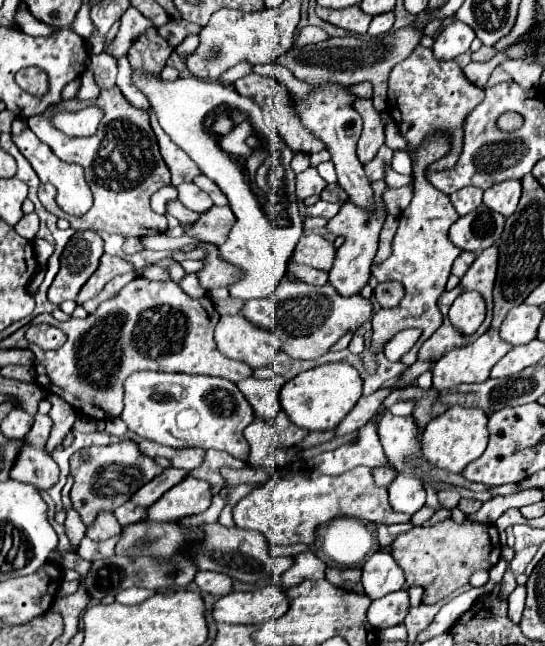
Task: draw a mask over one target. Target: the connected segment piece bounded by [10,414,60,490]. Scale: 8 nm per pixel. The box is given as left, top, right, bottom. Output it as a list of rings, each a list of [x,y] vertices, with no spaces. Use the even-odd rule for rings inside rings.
[[[36,414],[36,422],[26,436],[26,448],[22,448],[10,478],[28,482],[32,486],[40,486],[42,490],[50,490],[52,486],[58,484],[58,474],[60,468],[56,462],[44,452],[44,444],[50,436],[52,430],[52,418]]]

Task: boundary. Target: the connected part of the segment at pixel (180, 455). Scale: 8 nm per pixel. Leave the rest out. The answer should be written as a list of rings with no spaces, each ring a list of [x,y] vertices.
[[[128,432],[126,434],[126,438],[130,438],[130,440],[138,440],[138,444],[140,444],[140,450],[144,452],[144,450],[150,450],[150,456],[164,456],[164,458],[168,458],[170,462],[172,462],[172,466],[176,466],[176,468],[184,468],[186,472],[192,472],[194,468],[198,468],[202,462],[204,462],[204,450],[200,450],[200,448],[194,448],[194,450],[172,450],[172,448],[164,448],[164,446],[160,446],[160,444],[152,444],[150,440],[140,440],[136,434],[132,434],[132,432]]]

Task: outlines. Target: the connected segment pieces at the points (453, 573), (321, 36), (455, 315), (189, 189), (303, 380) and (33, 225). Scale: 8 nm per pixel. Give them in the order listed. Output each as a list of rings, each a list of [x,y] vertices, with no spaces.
[[[448,518],[430,528],[414,526],[412,530],[398,534],[392,542],[392,556],[404,570],[406,584],[424,588],[422,602],[436,604],[456,588],[468,584],[476,570],[490,570],[500,558],[500,546],[496,544],[496,538],[492,544],[490,524],[456,524],[452,518]]]
[[[304,26],[304,28],[298,32],[298,36],[296,36],[294,44],[292,44],[292,50],[294,50],[294,48],[308,46],[308,44],[322,42],[322,40],[326,40],[326,38],[328,38],[328,34],[326,34],[322,28],[318,28],[318,26]]]
[[[468,292],[458,296],[450,310],[452,326],[464,336],[472,336],[482,324],[484,316],[486,316],[486,306],[478,292]]]
[[[184,182],[178,186],[178,200],[198,214],[206,212],[212,206],[210,196],[204,190],[200,190],[194,182]]]
[[[344,362],[324,364],[288,380],[280,390],[280,406],[292,424],[308,432],[334,430],[362,396],[362,378],[356,368]]]
[[[32,212],[32,214],[24,214],[22,220],[16,224],[16,232],[28,240],[32,240],[38,232],[38,216]]]

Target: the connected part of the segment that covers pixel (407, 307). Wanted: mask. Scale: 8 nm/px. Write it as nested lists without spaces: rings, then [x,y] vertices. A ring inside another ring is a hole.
[[[380,112],[380,118],[386,126],[386,144],[394,150],[394,148],[402,148],[408,152],[412,159],[412,168],[414,168],[414,176],[416,176],[416,188],[414,188],[414,196],[410,206],[402,212],[400,216],[400,226],[398,232],[394,236],[392,242],[392,256],[388,260],[384,260],[382,264],[374,264],[372,266],[372,274],[378,282],[392,280],[402,282],[406,288],[406,300],[402,300],[398,306],[394,308],[382,308],[372,316],[372,344],[370,344],[370,352],[378,354],[384,350],[384,346],[392,340],[394,334],[398,334],[400,330],[406,328],[420,328],[422,336],[416,342],[416,346],[406,352],[402,356],[402,364],[404,366],[412,366],[416,362],[416,352],[418,348],[440,328],[442,324],[442,314],[436,306],[438,296],[442,294],[448,276],[450,276],[450,268],[454,264],[454,260],[458,258],[458,254],[462,252],[460,248],[456,248],[450,238],[448,238],[448,228],[458,220],[456,210],[452,208],[452,202],[448,196],[444,196],[440,190],[436,190],[425,176],[425,170],[428,164],[445,156],[450,151],[450,138],[448,134],[433,134],[429,136],[416,152],[409,152],[406,141],[396,124],[390,120],[390,116],[386,112]]]

